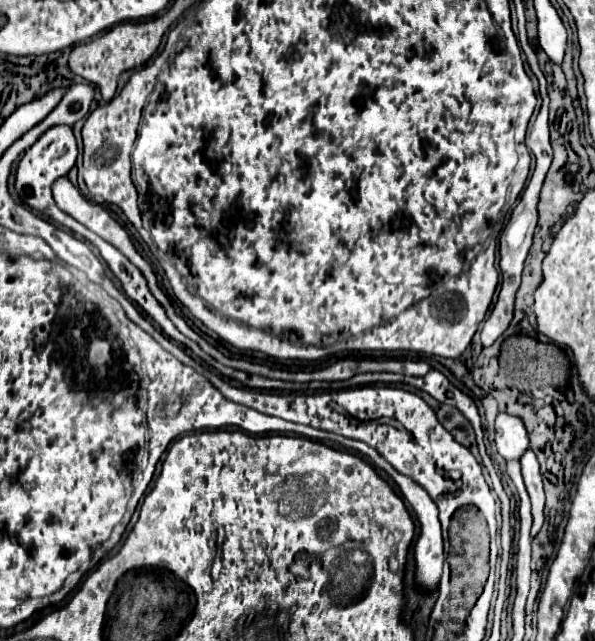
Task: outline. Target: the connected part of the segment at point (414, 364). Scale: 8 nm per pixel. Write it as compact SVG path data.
M406 360L402 361L402 373L406 375L426 375L431 367L424 360Z

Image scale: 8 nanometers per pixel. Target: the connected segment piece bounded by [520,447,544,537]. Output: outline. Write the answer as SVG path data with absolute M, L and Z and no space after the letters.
M528 447L526 455L522 455L520 459L522 463L522 477L528 489L528 495L532 499L532 517L534 517L534 525L532 525L532 537L540 531L542 523L544 523L544 487L542 487L542 473L540 473L540 463L534 455L534 451Z

